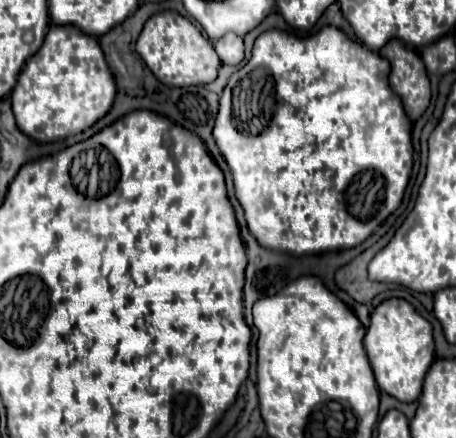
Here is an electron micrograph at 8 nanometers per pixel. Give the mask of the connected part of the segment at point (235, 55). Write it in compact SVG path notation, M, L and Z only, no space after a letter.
M226 34L214 42L214 48L222 64L240 64L244 60L244 38L238 34Z

